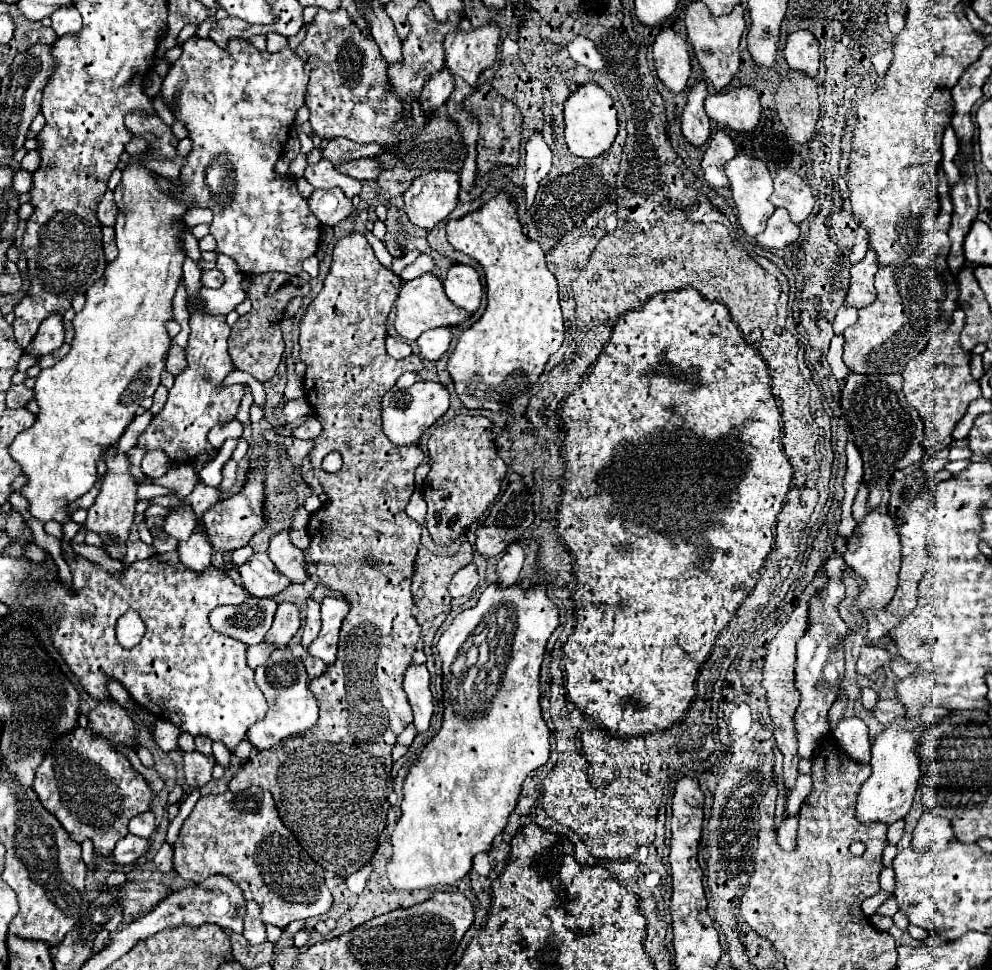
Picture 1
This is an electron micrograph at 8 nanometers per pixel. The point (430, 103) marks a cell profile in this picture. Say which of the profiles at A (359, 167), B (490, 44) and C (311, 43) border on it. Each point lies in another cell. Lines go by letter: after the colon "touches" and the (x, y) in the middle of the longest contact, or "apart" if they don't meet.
A: apart
B: touches (449, 71)
C: touches (421, 109)

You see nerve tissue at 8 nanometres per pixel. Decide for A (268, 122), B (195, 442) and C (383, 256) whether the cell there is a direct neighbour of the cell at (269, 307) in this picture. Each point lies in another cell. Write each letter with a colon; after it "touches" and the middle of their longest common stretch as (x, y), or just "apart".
A: touches (272, 271)
B: touches (228, 350)
C: apart

